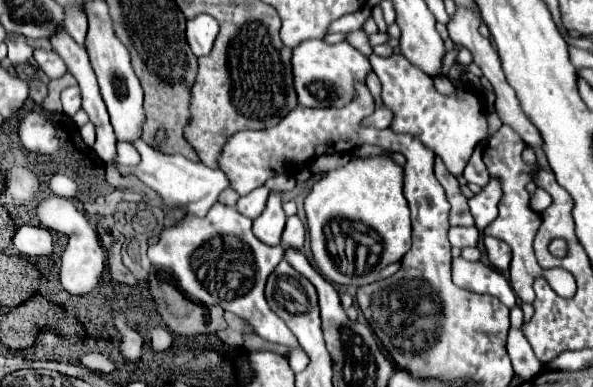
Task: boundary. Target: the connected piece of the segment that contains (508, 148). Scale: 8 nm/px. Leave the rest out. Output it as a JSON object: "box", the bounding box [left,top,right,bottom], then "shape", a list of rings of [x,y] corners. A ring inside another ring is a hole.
{"box":[483,125,576,303],"shape":[[[501,125],[499,131],[485,143],[483,149],[483,161],[489,169],[491,175],[501,179],[503,185],[503,197],[499,201],[499,217],[485,229],[485,235],[491,235],[495,239],[505,241],[511,251],[513,251],[513,261],[511,261],[511,269],[509,269],[509,281],[511,287],[515,291],[515,295],[523,301],[523,303],[533,303],[535,301],[535,291],[533,291],[533,281],[539,275],[545,277],[550,283],[552,289],[563,298],[571,298],[576,292],[576,282],[571,273],[563,268],[554,268],[549,270],[539,269],[539,263],[535,259],[533,253],[533,239],[537,235],[537,229],[541,225],[541,215],[535,213],[529,207],[529,193],[527,193],[527,183],[533,179],[537,167],[527,163],[523,159],[523,149],[527,145],[523,143],[523,139],[507,125]]]}

